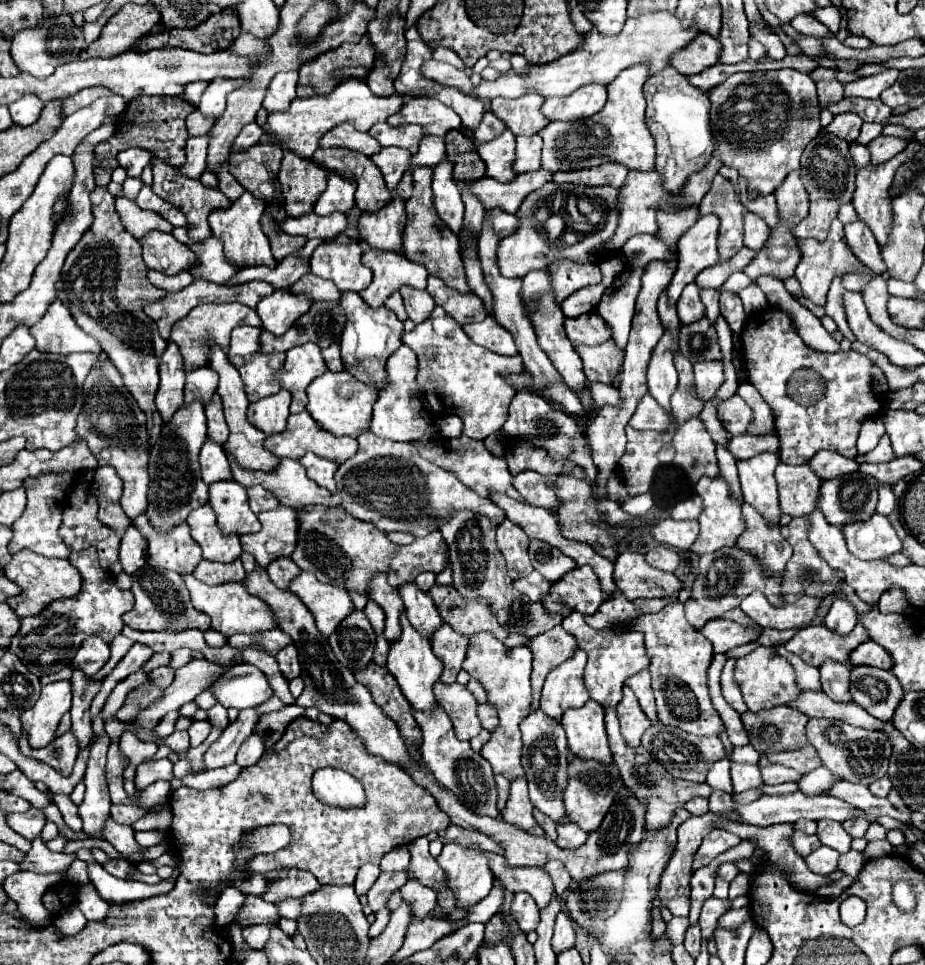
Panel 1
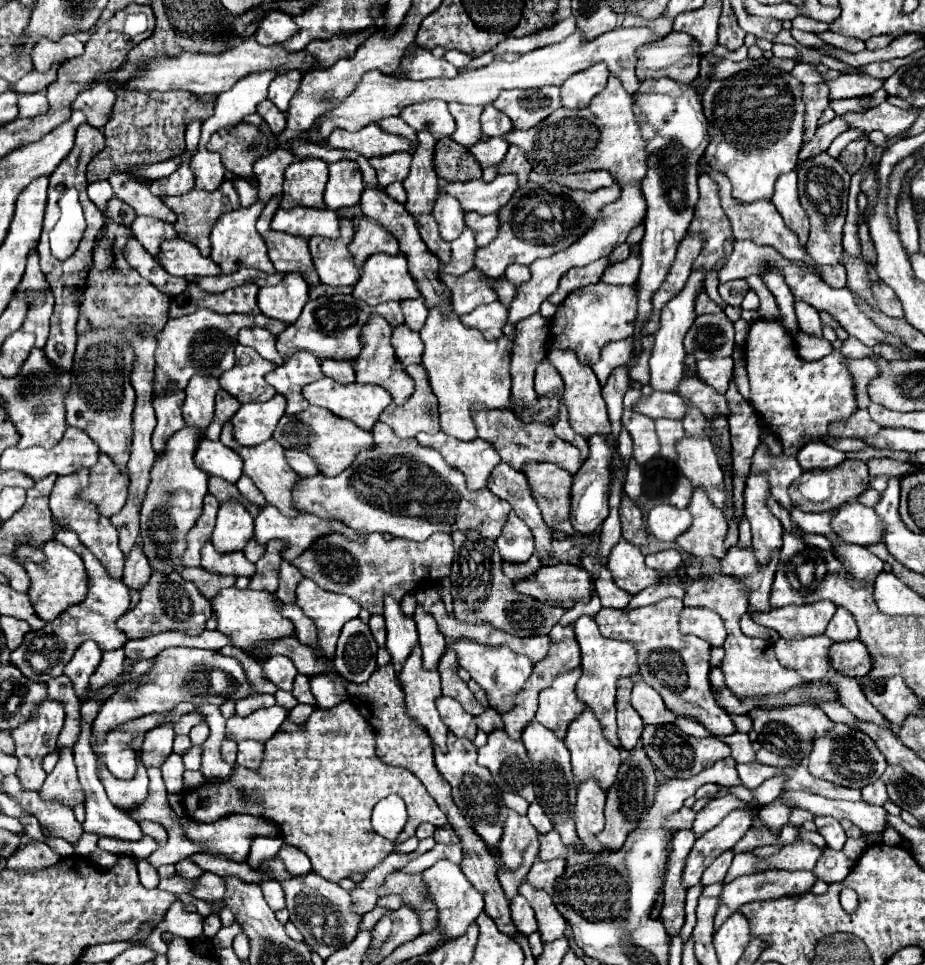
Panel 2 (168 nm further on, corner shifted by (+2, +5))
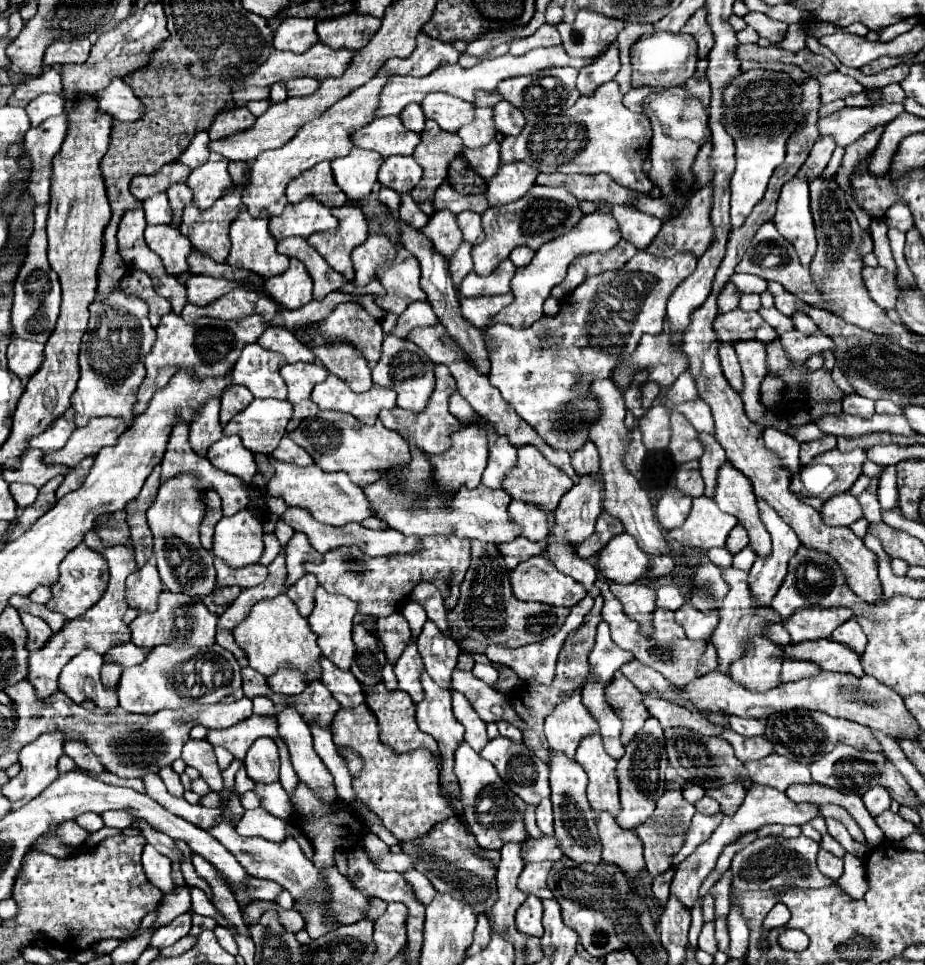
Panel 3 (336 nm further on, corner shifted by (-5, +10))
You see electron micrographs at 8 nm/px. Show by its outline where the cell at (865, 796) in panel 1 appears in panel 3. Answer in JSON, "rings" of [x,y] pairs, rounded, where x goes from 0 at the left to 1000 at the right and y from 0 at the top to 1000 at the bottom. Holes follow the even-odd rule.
{"rings":[[[840,780],[829,782],[829,787],[808,789],[805,795],[814,811],[831,813],[831,816],[838,816],[840,820],[849,820],[857,811],[877,811],[872,793],[859,791]]]}

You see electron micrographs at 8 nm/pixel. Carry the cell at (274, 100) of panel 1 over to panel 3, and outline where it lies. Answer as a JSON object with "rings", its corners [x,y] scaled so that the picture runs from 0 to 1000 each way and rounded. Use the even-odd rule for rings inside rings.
{"rings":[[[321,80],[310,84],[310,98],[312,101],[332,101],[345,92],[345,84],[336,80]]]}

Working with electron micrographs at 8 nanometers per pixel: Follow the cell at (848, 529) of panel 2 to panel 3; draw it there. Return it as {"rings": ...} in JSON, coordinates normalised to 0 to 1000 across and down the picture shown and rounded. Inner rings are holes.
{"rings":[[[918,511],[894,517],[888,527],[890,542],[894,542],[898,546],[918,546],[929,536],[931,536],[931,525],[929,525],[926,517],[920,515]]]}

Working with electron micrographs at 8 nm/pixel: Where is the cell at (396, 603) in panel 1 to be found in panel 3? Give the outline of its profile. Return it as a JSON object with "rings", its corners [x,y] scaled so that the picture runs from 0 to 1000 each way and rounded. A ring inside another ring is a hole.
{"rings":[[[442,666],[440,673],[434,677],[431,685],[427,687],[427,699],[431,704],[431,714],[442,718],[449,728],[457,724],[457,712],[455,712],[455,695],[457,695],[457,683],[451,675],[449,666]]]}

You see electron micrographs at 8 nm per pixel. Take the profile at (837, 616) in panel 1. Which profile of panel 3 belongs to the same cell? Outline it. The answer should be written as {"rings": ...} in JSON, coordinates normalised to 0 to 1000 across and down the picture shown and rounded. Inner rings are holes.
{"rings":[[[918,641],[909,650],[905,650],[901,654],[901,660],[898,662],[903,662],[909,668],[916,668],[918,673],[922,673],[929,679],[933,679],[935,668],[937,668],[937,660],[933,658],[933,654],[931,654],[931,650],[929,650],[929,646],[924,641]]]}

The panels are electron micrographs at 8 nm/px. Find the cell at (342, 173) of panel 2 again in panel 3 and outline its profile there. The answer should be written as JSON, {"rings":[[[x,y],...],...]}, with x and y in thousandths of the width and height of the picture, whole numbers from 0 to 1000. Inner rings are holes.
{"rings":[[[382,154],[375,163],[366,163],[358,167],[362,190],[369,194],[369,198],[386,208],[395,206],[403,192],[408,190],[408,177],[414,169],[414,163],[410,163],[405,156],[395,154]]]}

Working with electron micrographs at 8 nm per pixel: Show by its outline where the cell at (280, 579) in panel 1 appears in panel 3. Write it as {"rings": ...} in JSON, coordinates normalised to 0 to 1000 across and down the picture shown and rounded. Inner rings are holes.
{"rings":[[[332,594],[328,600],[323,600],[317,608],[312,608],[310,619],[321,627],[323,635],[328,639],[334,639],[341,627],[341,608],[343,608],[343,600],[341,596]]]}

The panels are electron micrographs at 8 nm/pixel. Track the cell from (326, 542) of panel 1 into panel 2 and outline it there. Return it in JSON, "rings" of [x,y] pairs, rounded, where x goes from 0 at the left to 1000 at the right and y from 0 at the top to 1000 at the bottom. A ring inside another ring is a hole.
{"rings":[[[389,551],[389,560],[376,560],[372,553],[352,553],[337,562],[337,566],[326,572],[316,584],[331,597],[337,599],[346,609],[357,613],[372,613],[385,622],[400,636],[413,636],[413,620],[424,616],[435,622],[439,613],[448,613],[458,601],[474,601],[486,595],[491,568],[484,551],[467,553],[458,562],[441,562],[437,558],[426,558],[417,562],[413,553]]]}

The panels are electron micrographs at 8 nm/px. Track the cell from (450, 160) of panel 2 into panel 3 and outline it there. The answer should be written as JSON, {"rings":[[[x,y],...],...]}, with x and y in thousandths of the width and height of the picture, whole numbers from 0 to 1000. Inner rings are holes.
{"rings":[[[496,161],[488,171],[485,171],[485,192],[492,194],[492,198],[501,202],[518,202],[526,198],[526,190],[507,175],[505,167]]]}

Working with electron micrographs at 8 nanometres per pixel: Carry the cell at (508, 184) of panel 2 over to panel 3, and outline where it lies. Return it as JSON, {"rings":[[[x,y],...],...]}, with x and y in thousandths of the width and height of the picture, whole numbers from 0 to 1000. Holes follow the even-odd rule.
{"rings":[[[479,190],[468,202],[468,215],[470,219],[485,217],[490,223],[496,223],[498,219],[522,221],[529,210],[524,202],[496,202],[490,194],[485,194],[485,190]]]}

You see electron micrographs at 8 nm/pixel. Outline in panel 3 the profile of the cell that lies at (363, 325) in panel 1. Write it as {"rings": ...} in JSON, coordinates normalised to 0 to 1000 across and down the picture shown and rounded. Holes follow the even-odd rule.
{"rings":[[[418,347],[414,353],[412,372],[403,382],[403,397],[425,403],[429,407],[429,422],[455,428],[462,422],[462,416],[470,403],[468,384],[470,384],[470,376],[449,355]]]}

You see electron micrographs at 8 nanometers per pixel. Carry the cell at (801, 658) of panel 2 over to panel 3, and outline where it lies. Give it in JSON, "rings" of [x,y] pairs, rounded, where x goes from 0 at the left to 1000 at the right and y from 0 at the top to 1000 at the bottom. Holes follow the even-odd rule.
{"rings":[[[846,683],[846,693],[844,693],[844,708],[857,708],[866,704],[875,704],[885,699],[888,693],[881,687],[872,685],[857,685],[857,683]]]}

